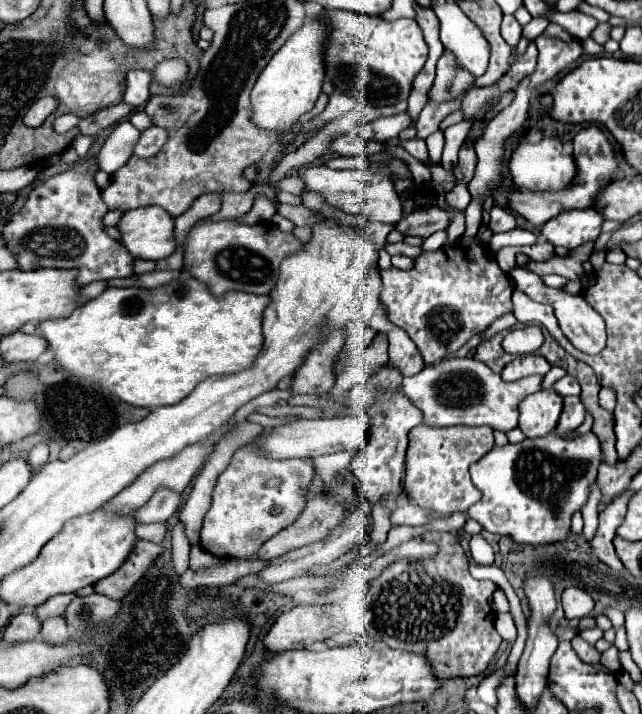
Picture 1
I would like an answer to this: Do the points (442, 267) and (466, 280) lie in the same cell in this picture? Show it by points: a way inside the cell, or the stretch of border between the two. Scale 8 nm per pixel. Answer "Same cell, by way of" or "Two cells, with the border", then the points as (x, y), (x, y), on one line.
Same cell, by way of (455, 273)

